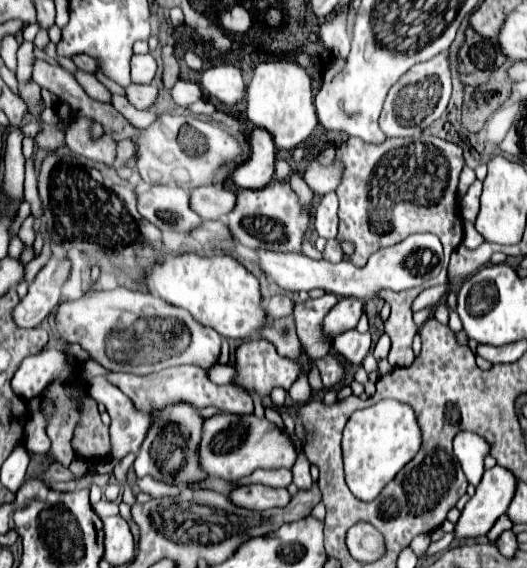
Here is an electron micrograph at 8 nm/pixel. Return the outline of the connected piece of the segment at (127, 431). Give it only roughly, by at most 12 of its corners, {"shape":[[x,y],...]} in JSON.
{"shape":[[106,377],[88,381],[94,401],[112,417],[110,459],[98,473],[141,447],[150,417]]}

